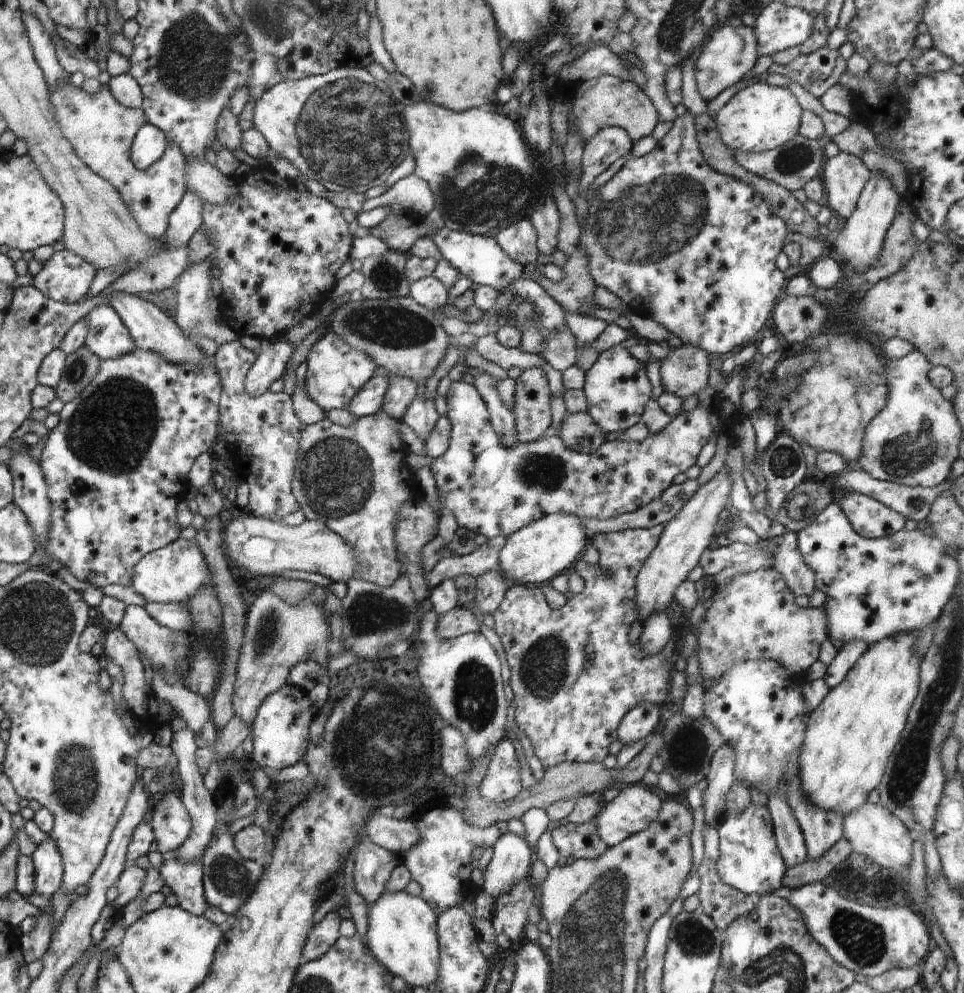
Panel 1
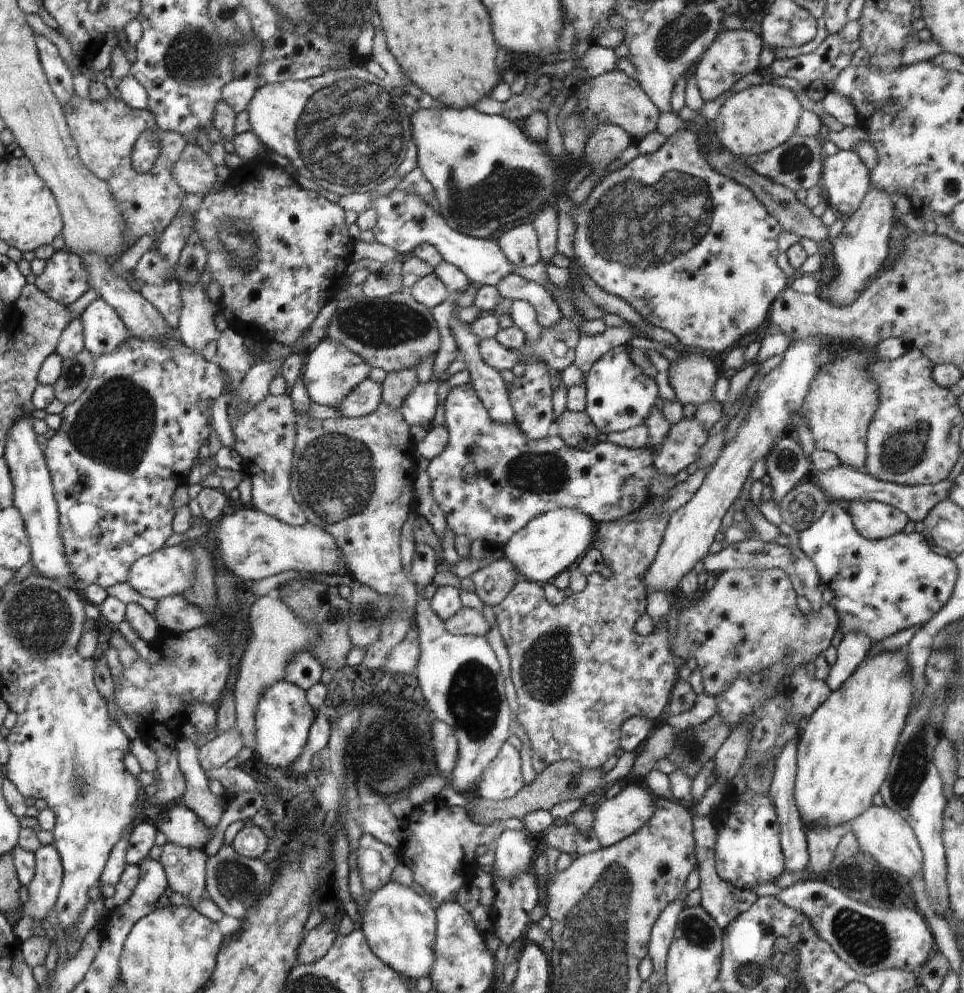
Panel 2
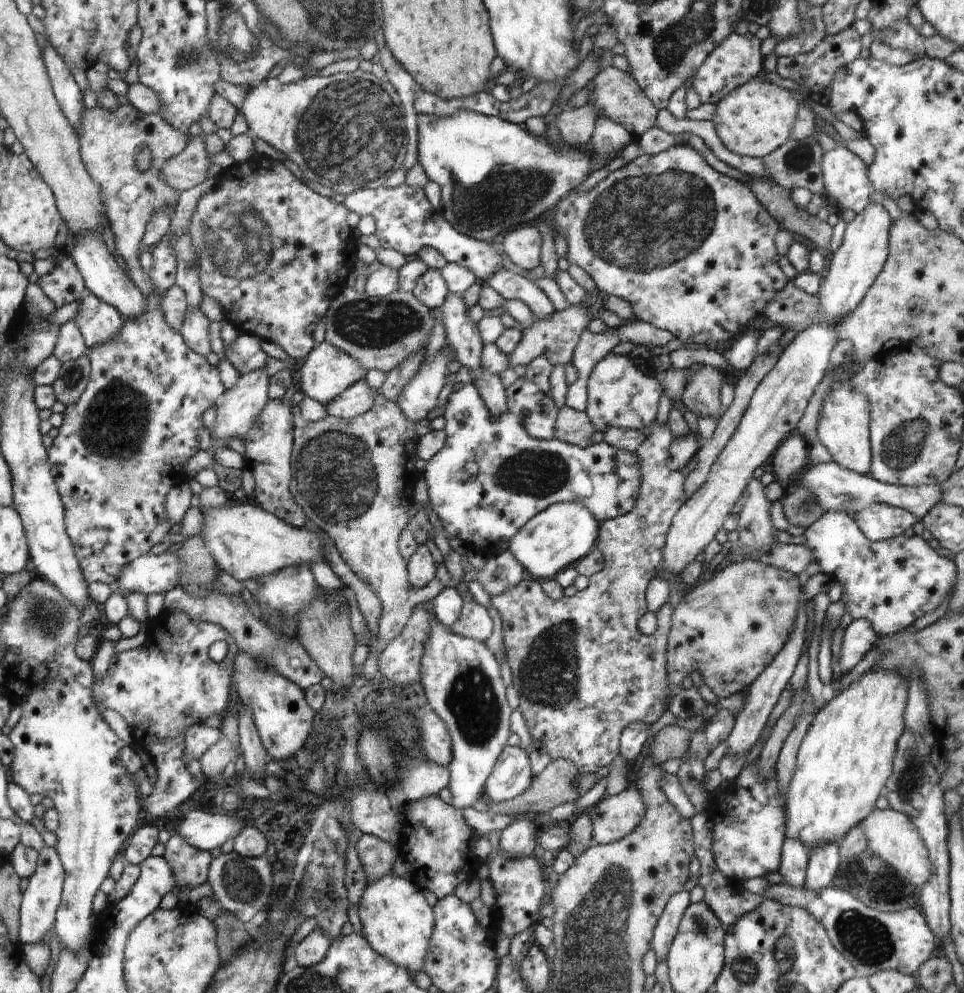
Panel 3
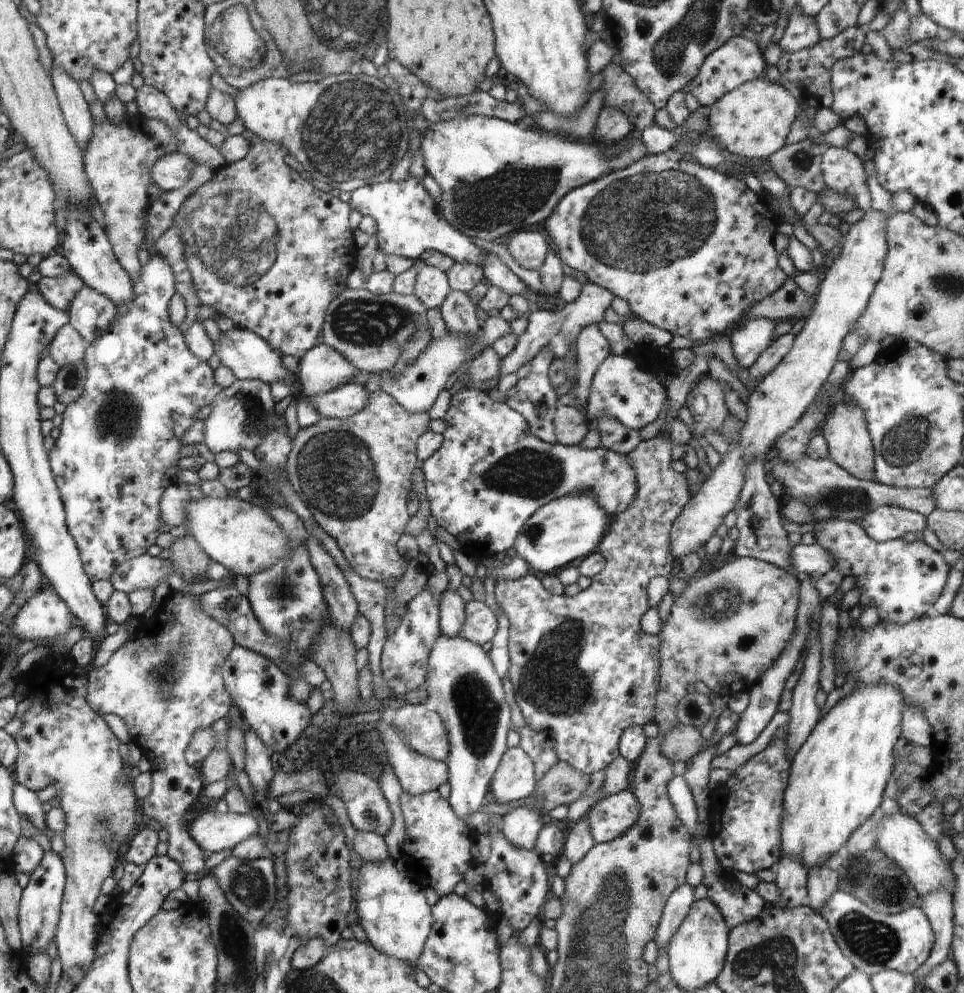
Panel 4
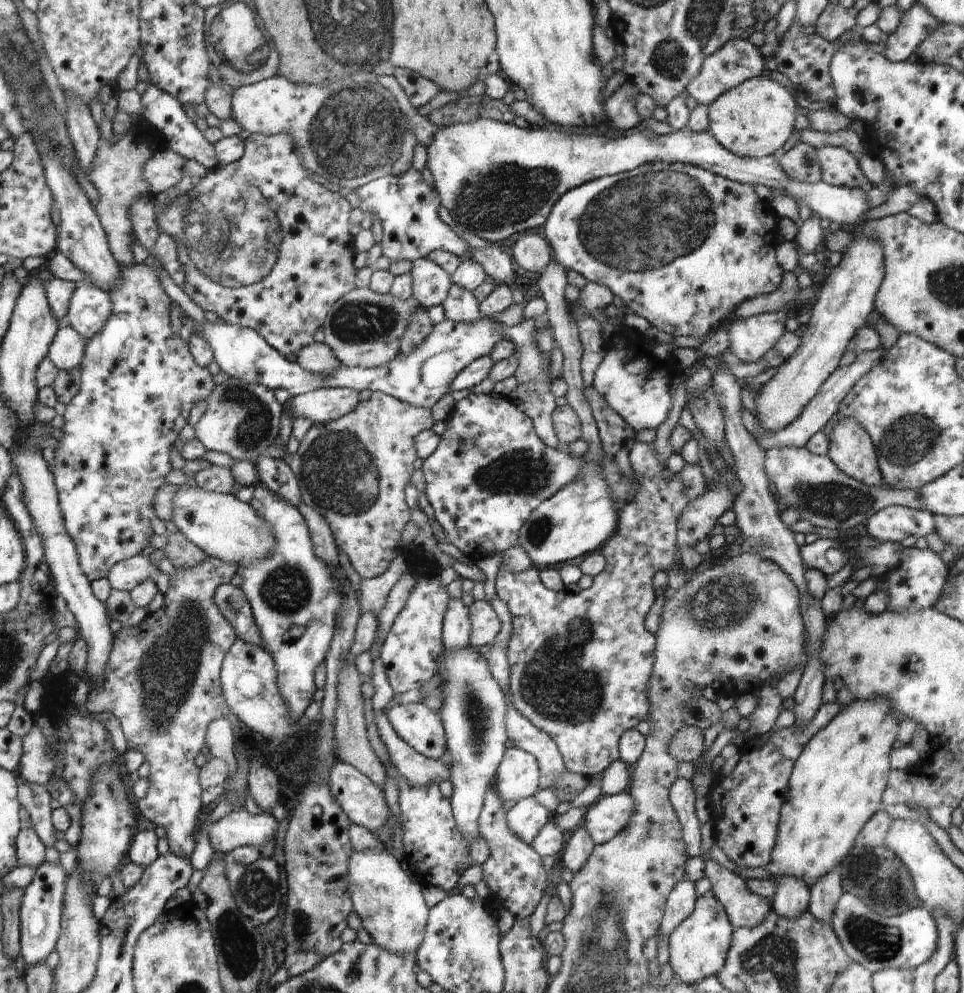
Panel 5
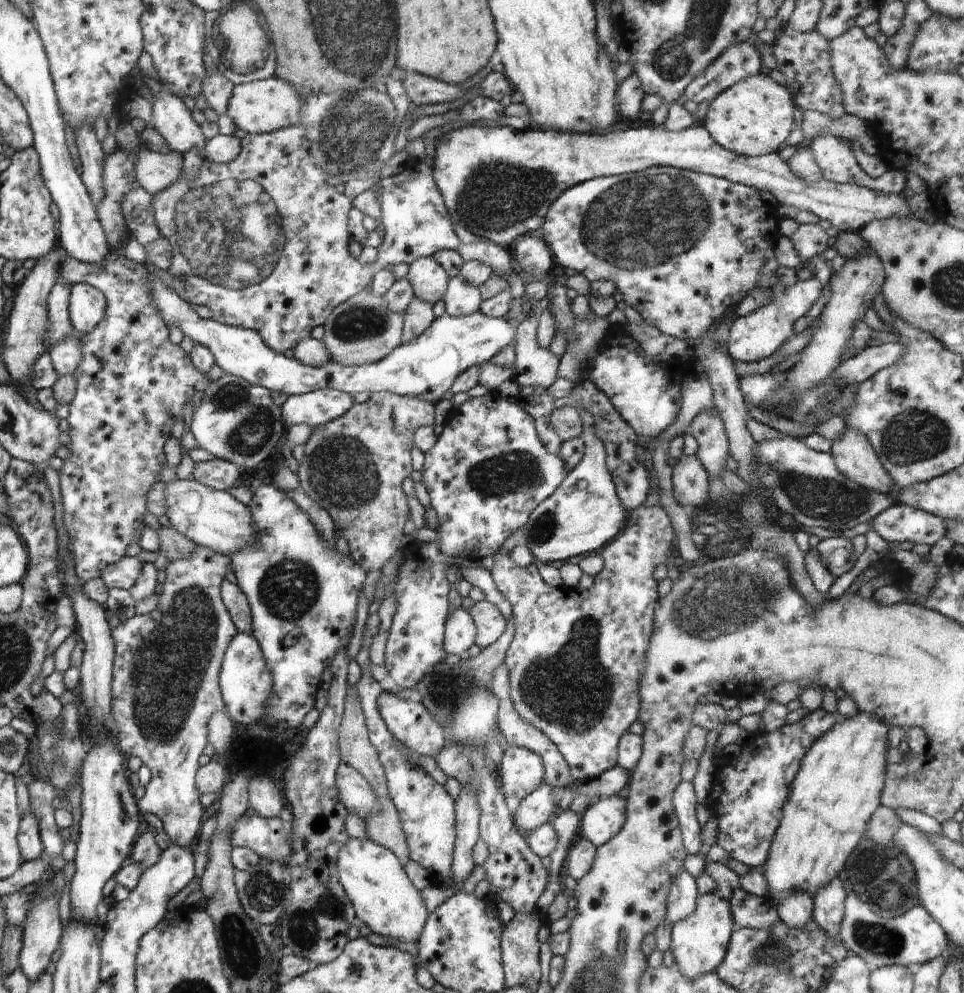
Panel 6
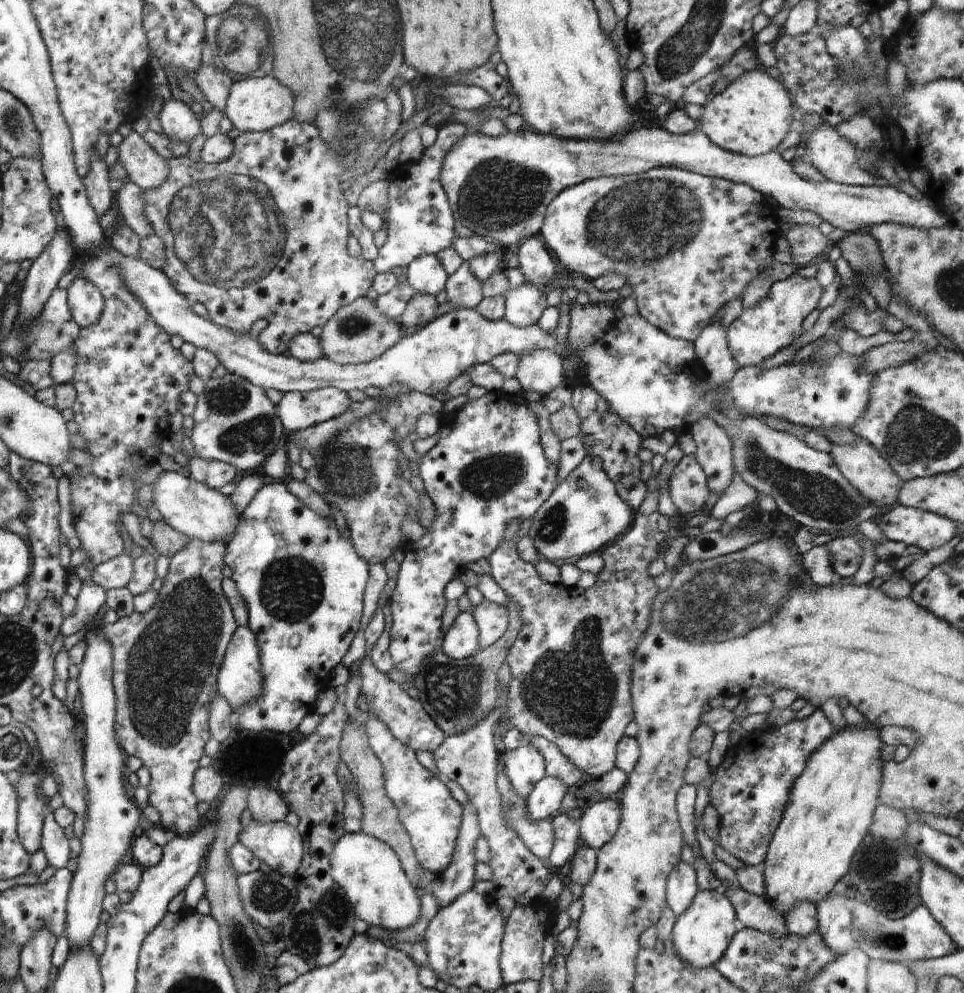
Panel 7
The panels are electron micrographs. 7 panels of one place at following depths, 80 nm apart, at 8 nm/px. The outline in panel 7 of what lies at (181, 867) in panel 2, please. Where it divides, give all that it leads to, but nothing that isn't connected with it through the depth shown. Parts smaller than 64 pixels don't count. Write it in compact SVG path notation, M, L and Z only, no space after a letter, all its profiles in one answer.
M189 539L188 544L170 558L169 570L163 578L163 585L157 592L158 598L154 606L144 614L132 613L127 617L120 617L113 624L100 622L98 628L101 633L113 645L114 655L114 678L113 683L117 689L118 708L117 708L117 724L116 733L121 747L126 751L126 754L131 757L138 757L144 766L148 767L151 781L147 786L148 800L146 805L152 806L158 814L160 814L160 826L171 830L176 837L188 837L200 822L198 810L196 810L196 793L193 791L194 779L198 768L198 760L204 756L204 744L206 740L211 738L208 736L208 704L217 696L217 679L220 677L221 667L224 666L225 652L228 650L229 643L232 642L237 628L240 626L235 620L234 612L231 604L228 602L223 591L223 576L222 568L224 568L224 555L228 550L228 546L223 541L201 541L200 539Z

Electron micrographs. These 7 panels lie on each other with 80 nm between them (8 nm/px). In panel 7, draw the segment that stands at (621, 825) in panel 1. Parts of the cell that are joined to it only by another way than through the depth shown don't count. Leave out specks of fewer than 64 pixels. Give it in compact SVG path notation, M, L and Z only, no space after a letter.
M595 799L585 804L577 821L581 844L599 849L616 834L621 819L621 806L613 799Z

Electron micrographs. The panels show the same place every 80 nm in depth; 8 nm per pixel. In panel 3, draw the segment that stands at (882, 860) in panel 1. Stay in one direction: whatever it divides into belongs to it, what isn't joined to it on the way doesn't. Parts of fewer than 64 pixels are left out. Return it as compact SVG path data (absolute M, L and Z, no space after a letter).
M874 808L858 826L861 826L864 831L868 849L884 860L886 864L894 867L906 882L918 888L925 886L931 873L928 851L925 849L924 841L919 835L916 825L906 813L890 808L884 810Z

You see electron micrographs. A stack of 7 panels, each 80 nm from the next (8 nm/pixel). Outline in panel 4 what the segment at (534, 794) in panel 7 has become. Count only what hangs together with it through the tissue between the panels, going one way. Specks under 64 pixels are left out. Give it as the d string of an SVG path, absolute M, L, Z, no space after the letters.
M526 805L518 806L502 816L501 832L510 844L531 851L544 826L540 819L542 813Z

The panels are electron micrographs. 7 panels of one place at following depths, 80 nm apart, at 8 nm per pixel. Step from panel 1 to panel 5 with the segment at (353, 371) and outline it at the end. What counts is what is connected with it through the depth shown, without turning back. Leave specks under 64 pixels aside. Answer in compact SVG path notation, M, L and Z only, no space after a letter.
M314 342L314 344L302 348L297 354L297 363L303 369L319 375L329 375L343 366L332 349L324 342Z

